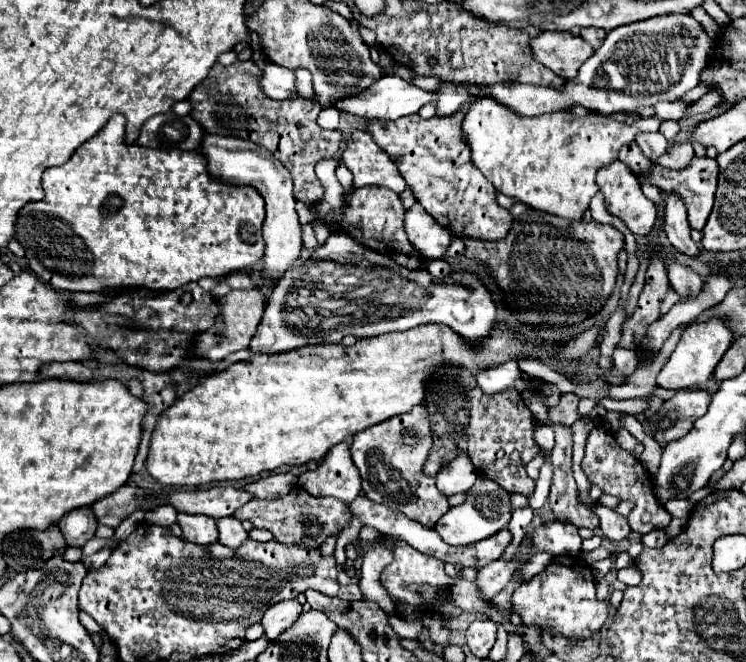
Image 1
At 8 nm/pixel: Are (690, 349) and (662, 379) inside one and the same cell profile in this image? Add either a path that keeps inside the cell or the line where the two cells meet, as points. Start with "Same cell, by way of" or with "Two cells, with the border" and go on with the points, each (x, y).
Same cell, by way of (681, 364)

